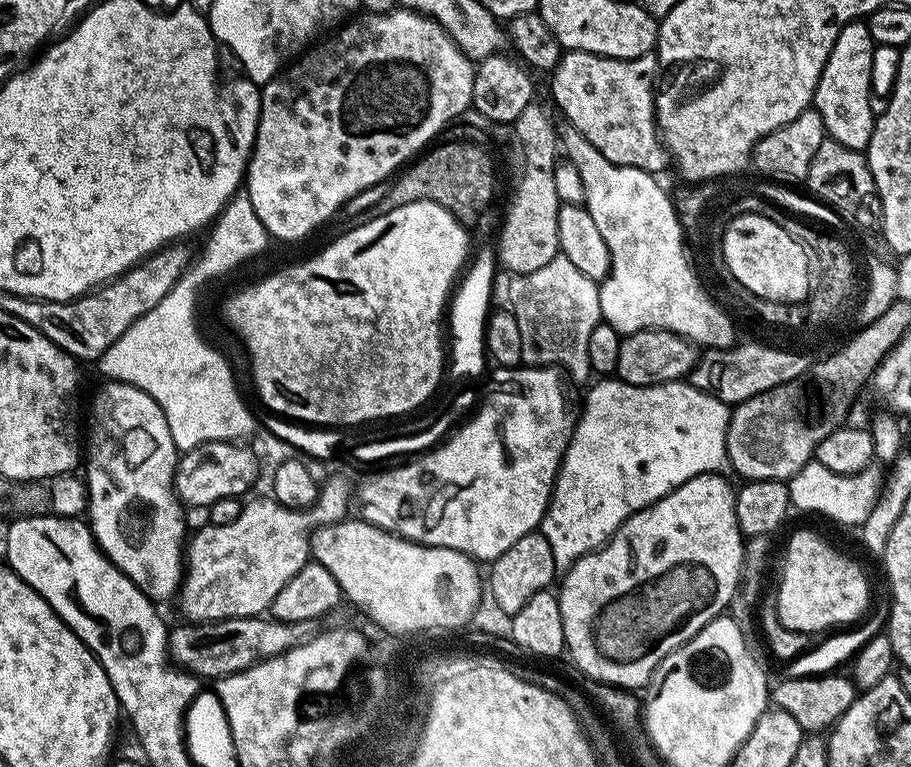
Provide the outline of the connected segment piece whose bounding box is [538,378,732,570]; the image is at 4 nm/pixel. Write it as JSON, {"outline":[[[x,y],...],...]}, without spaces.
{"outline":[[[600,378],[595,382],[584,400],[584,413],[581,416],[579,413],[575,421],[552,488],[552,501],[538,529],[546,542],[550,542],[554,562],[560,570],[571,568],[575,560],[607,544],[635,512],[658,502],[682,486],[682,482],[690,482],[690,478],[703,472],[720,472],[728,458],[726,430],[732,408],[698,390],[691,382],[671,380],[650,386],[630,386],[618,378]]]}

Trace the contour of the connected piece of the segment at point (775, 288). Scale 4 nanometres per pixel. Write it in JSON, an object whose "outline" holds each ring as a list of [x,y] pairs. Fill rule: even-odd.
{"outline":[[[749,212],[737,214],[728,221],[718,245],[724,252],[725,265],[730,276],[737,279],[745,293],[775,303],[798,303],[807,301],[812,276],[808,273],[809,253],[786,230],[779,220],[771,220]]]}

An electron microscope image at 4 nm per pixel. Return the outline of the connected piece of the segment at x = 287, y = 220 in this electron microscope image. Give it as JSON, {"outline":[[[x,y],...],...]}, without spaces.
{"outline":[[[399,6],[393,7],[391,12],[364,14],[361,17],[361,20],[356,20],[353,24],[345,23],[343,25],[345,28],[337,36],[322,41],[320,45],[317,43],[309,47],[299,59],[289,63],[280,75],[260,88],[260,117],[252,156],[248,160],[246,191],[250,203],[254,206],[254,214],[258,214],[262,226],[266,226],[268,235],[273,241],[306,239],[315,228],[322,227],[343,204],[350,203],[355,196],[362,195],[367,188],[382,183],[384,179],[387,181],[393,173],[403,169],[413,157],[423,153],[433,143],[431,140],[455,116],[456,119],[463,117],[464,113],[472,107],[472,91],[476,77],[473,61],[469,60],[467,54],[455,44],[450,34],[446,34],[446,30],[437,20],[424,16],[421,12],[413,12],[410,8]]]}

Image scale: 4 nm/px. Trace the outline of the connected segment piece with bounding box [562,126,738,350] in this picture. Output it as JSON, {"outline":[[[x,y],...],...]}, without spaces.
{"outline":[[[568,126],[565,127],[565,132],[562,132],[562,148],[568,151],[567,159],[578,170],[578,174],[582,174],[582,186],[584,187],[584,207],[587,208],[590,218],[594,218],[594,223],[598,225],[598,231],[602,233],[602,242],[606,242],[606,250],[610,250],[610,270],[608,277],[605,280],[599,281],[600,289],[600,315],[603,323],[614,326],[614,330],[620,333],[621,337],[629,336],[635,332],[642,330],[666,330],[678,334],[682,338],[691,340],[693,344],[701,349],[707,350],[710,348],[731,348],[737,343],[736,328],[732,325],[732,320],[708,297],[706,289],[700,285],[698,277],[692,273],[692,268],[688,265],[688,256],[684,253],[686,249],[686,237],[683,228],[680,227],[680,220],[676,216],[676,206],[670,192],[667,192],[662,185],[659,184],[657,177],[651,172],[643,172],[637,168],[630,166],[622,166],[610,162],[606,158],[602,158],[602,154],[598,154],[598,150],[594,150],[594,146],[590,146],[590,142],[586,142],[586,138],[577,128]]]}

